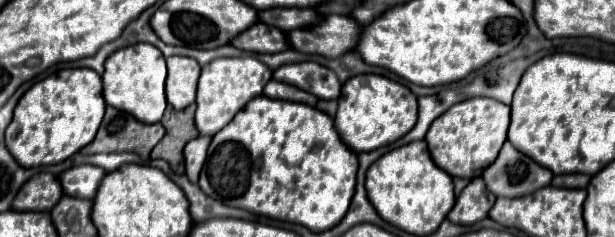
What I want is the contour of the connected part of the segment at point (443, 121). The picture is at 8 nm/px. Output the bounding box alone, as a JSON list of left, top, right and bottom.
[426,97,510,179]

